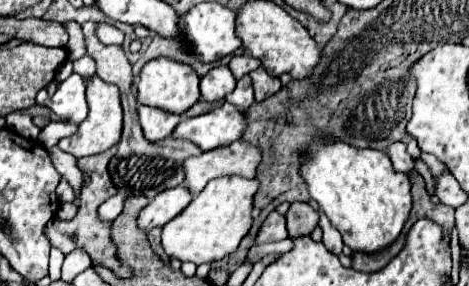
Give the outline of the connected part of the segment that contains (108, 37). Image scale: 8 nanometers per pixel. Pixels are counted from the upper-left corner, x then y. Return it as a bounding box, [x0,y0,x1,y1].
[97,23,123,45]

